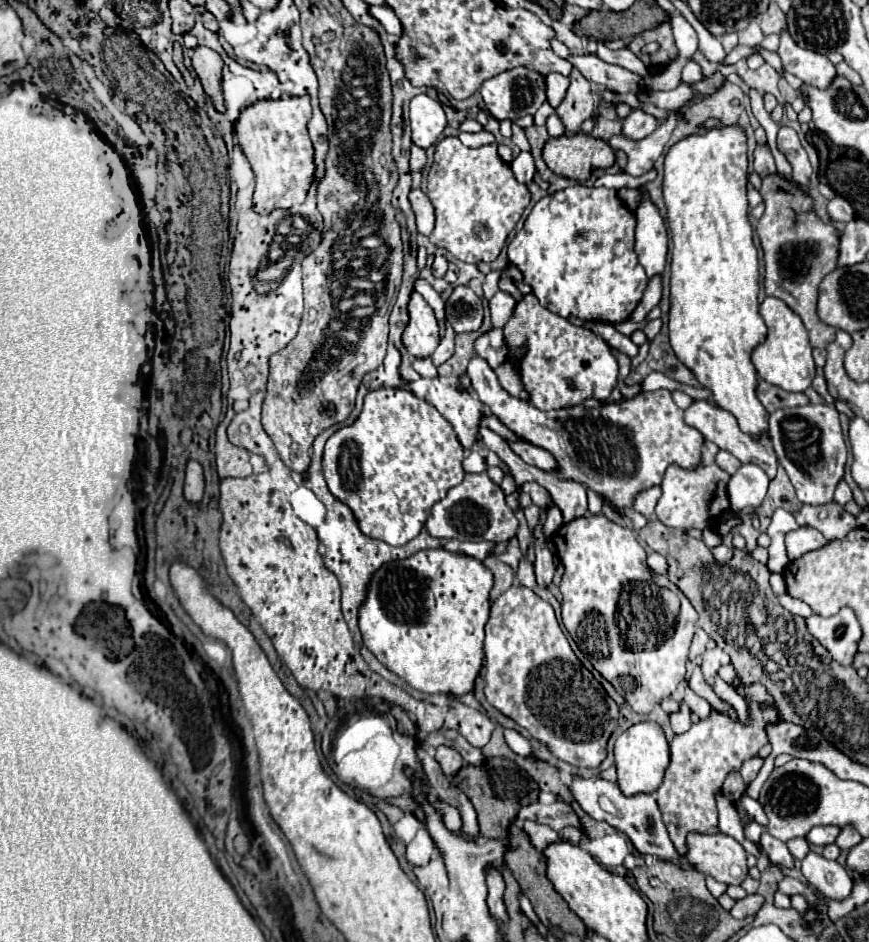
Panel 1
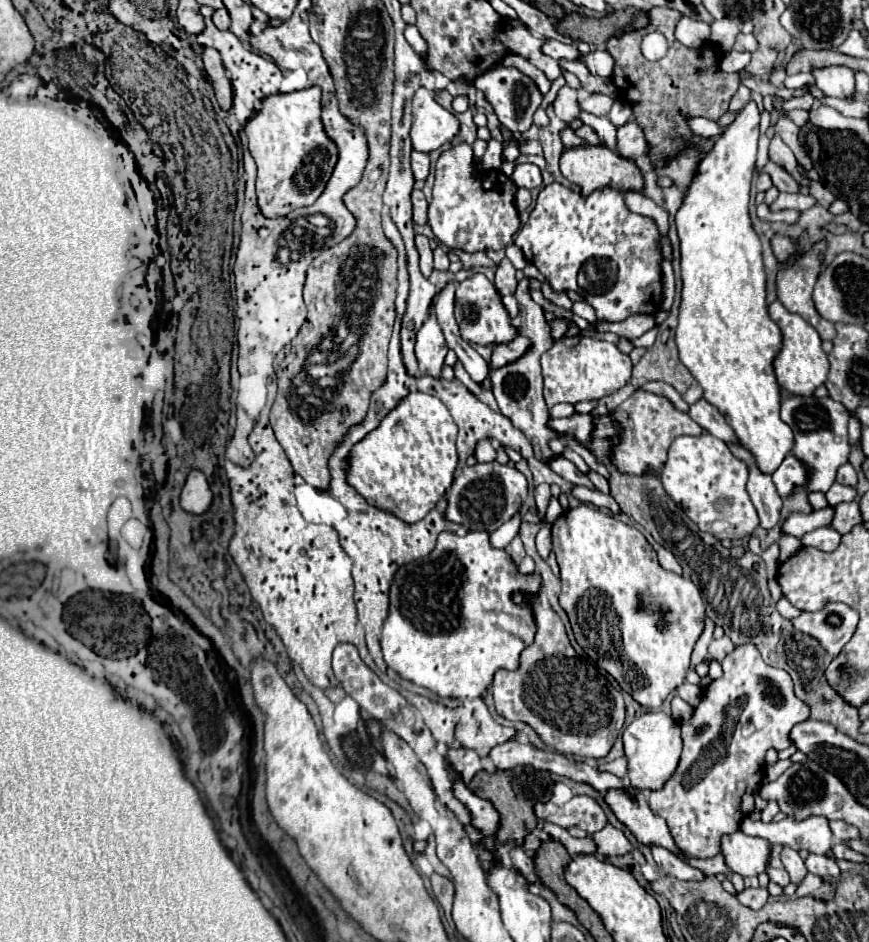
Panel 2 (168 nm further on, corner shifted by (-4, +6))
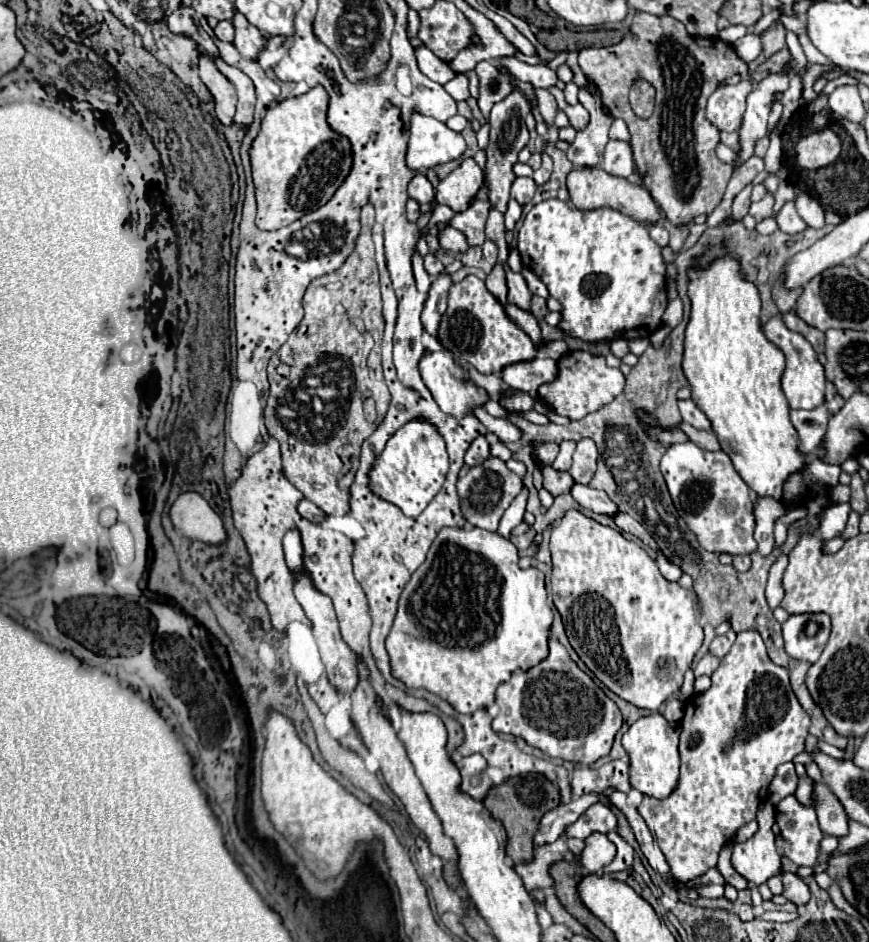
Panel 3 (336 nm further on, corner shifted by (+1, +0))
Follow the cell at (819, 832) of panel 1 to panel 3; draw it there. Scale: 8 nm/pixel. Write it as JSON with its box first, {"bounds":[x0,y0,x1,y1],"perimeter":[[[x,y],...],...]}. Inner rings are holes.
{"bounds":[776,795,822,867],"perimeter":[[[788,795],[776,803],[776,823],[782,831],[776,845],[784,855],[796,865],[814,867],[820,853],[822,831],[812,805],[802,805],[796,795]]]}

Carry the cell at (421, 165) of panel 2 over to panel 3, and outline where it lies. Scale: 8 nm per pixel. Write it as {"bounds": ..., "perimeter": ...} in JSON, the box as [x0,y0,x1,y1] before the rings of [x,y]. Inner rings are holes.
{"bounds":[408,175,434,203],"perimeter":[[[416,175],[414,181],[408,185],[408,195],[418,203],[434,203],[434,187],[424,175]]]}

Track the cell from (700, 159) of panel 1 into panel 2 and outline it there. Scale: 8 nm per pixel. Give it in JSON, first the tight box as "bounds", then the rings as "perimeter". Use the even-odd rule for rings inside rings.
{"bounds":[675,101,791,473],"perimeter":[[[749,101],[735,121],[715,141],[713,149],[697,163],[695,175],[685,191],[683,205],[675,215],[681,239],[681,307],[675,341],[679,359],[705,391],[705,399],[715,405],[733,427],[741,445],[751,451],[763,473],[773,473],[783,457],[791,451],[791,429],[779,419],[779,383],[773,373],[773,357],[781,349],[781,331],[767,313],[765,271],[761,257],[761,241],[749,219],[749,187],[755,167],[759,139],[759,111]]]}

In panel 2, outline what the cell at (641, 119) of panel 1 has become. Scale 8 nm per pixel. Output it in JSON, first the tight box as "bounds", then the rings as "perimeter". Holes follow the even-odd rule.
{"bounds":[617,121,649,159],"perimeter":[[[627,121],[623,127],[617,129],[617,153],[619,155],[627,159],[635,159],[647,153],[647,149],[649,145],[647,145],[645,133],[637,121]]]}

